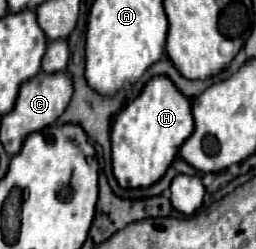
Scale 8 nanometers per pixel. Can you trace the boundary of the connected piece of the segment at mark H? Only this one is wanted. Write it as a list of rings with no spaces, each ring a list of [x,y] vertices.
[[[152,78],[140,96],[120,110],[112,126],[112,170],[118,184],[122,188],[148,188],[156,184],[192,130],[194,118],[190,100],[184,98],[168,78]]]

